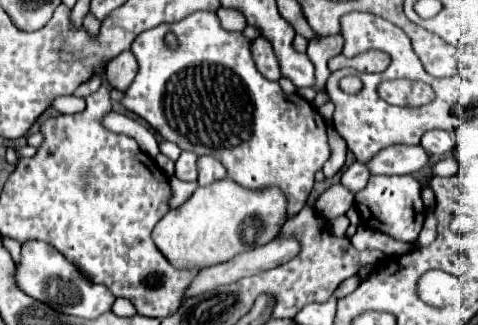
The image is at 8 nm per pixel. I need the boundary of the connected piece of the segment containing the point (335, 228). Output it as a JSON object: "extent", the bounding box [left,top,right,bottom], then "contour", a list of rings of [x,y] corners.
{"extent":[328,216,348,236],"contour":[[[346,216],[334,218],[334,220],[328,222],[328,226],[330,226],[330,232],[332,232],[334,236],[344,236],[344,232],[346,232],[346,228],[348,228],[348,218],[346,218]]]}

